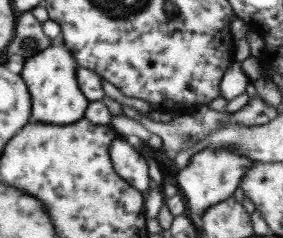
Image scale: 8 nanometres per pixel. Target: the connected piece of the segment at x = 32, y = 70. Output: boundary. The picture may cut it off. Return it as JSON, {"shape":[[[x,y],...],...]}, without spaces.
{"shape":[[[62,40],[47,46],[46,50],[25,61],[20,75],[31,96],[31,123],[45,123],[56,126],[71,125],[82,120],[88,104],[85,94],[81,92],[77,82],[77,67],[73,65],[72,53]]]}

